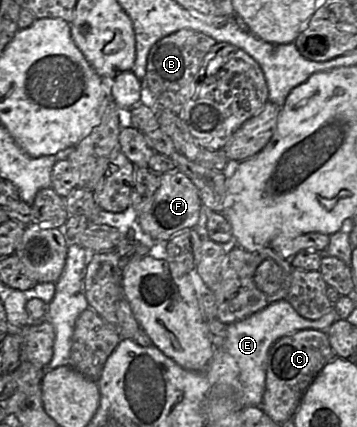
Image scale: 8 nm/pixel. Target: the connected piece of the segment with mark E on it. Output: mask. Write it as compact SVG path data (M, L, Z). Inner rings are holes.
M287 299L271 303L251 316L231 323L227 328L227 337L222 347L214 352L210 361L208 379L210 384L233 385L237 393L237 403L241 407L260 406L265 391L267 361L269 350L280 338L303 329L322 330L327 333L330 325L339 320L331 303L331 310L318 320L302 317Z

